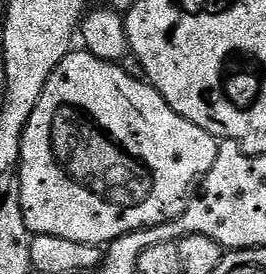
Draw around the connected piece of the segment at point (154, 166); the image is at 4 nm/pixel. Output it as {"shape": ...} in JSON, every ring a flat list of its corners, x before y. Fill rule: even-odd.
{"shape":[[83,50,69,51,68,57,50,74,38,98,38,106,34,106,34,114,30,114,30,122,20,143,18,175,22,214,26,218,26,226,29,233,38,236,54,234,54,238,70,238,70,242,107,246,120,236,131,232,142,232,145,228,156,228,168,220,177,220,184,213,184,206,190,199,194,185,203,180,205,174,214,166,219,149,217,137,202,130,202,126,194,126,194,122,182,118,182,114,174,111,166,102,166,98,162,98,162,94,158,94,158,90,153,84,148,83,147,79,130,78,124,69,120,68,119,63,99,60]]}

